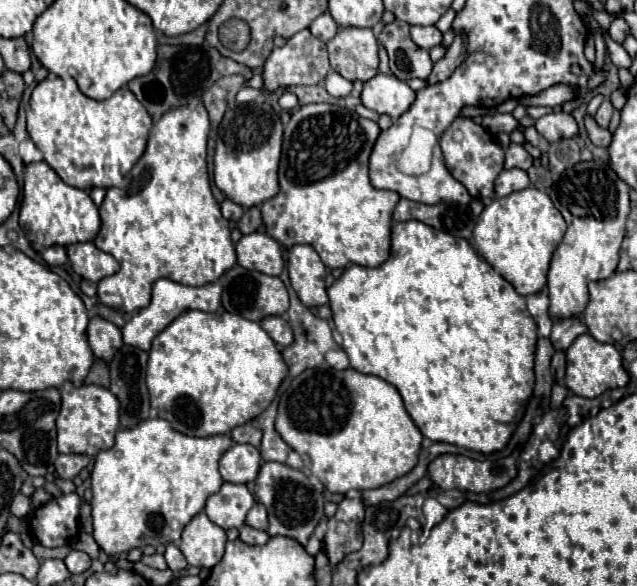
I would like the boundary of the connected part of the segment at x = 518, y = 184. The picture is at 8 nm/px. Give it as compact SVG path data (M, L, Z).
M504 170L498 178L496 178L496 190L494 190L494 198L500 198L500 196L508 196L510 192L516 192L516 190L524 190L530 186L530 180L528 180L528 174L524 170Z

